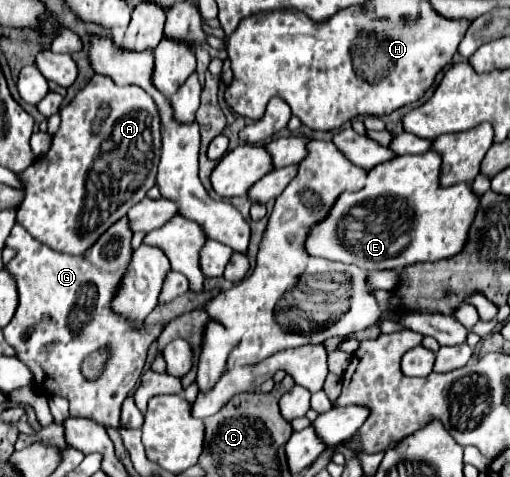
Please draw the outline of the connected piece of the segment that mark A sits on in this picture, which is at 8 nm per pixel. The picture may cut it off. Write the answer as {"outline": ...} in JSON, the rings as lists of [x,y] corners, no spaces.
{"outline":[[[93,76],[89,80],[89,84],[69,102],[61,108],[61,126],[57,130],[57,134],[53,136],[53,142],[51,142],[51,148],[45,156],[37,158],[29,168],[25,168],[25,172],[19,172],[17,178],[23,182],[25,186],[25,200],[23,204],[17,208],[17,224],[21,224],[35,240],[41,240],[43,244],[47,244],[49,248],[53,248],[55,252],[65,252],[65,254],[71,254],[71,256],[81,256],[83,252],[89,250],[89,246],[93,246],[101,234],[107,232],[107,228],[111,224],[115,224],[119,218],[123,218],[127,214],[127,210],[137,204],[139,200],[145,198],[145,192],[155,184],[155,174],[157,174],[157,164],[159,164],[159,156],[161,156],[161,130],[159,130],[159,112],[157,112],[157,104],[153,104],[153,98],[143,90],[143,88],[137,88],[133,84],[129,86],[119,86],[119,84],[113,84],[113,80],[109,80],[109,76]]]}

